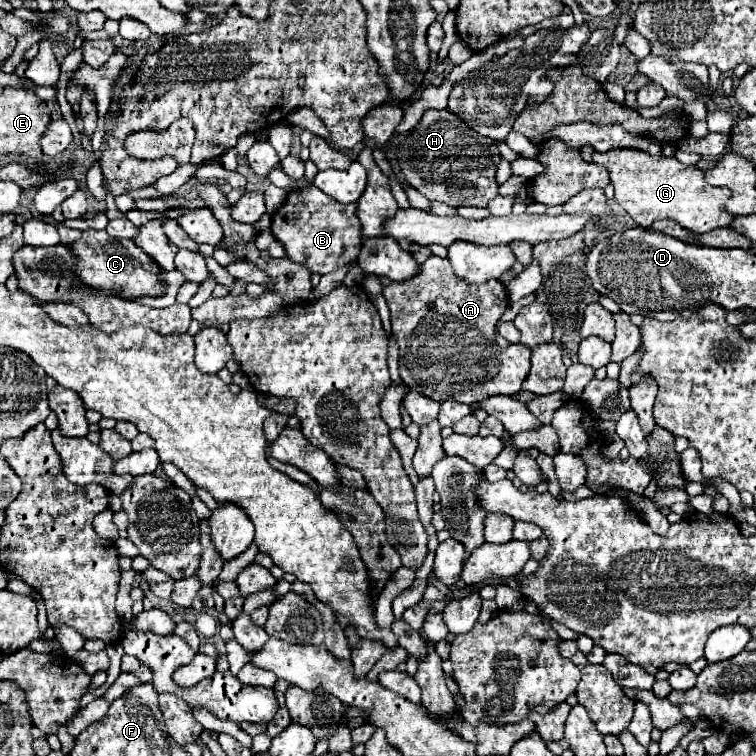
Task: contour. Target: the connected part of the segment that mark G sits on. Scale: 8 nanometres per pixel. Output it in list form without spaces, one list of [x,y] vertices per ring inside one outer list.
[[[614,149],[608,153],[594,153],[592,159],[608,169],[616,189],[616,203],[640,227],[650,227],[656,219],[674,219],[692,233],[708,233],[730,227],[734,221],[734,215],[724,207],[732,195],[730,189],[708,185],[704,181],[704,171],[698,167],[686,167],[676,157],[652,157],[638,149]]]

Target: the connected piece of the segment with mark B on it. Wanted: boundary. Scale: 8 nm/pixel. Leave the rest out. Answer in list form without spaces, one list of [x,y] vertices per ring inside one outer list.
[[[314,185],[286,197],[284,205],[272,215],[272,233],[284,245],[286,257],[320,275],[354,261],[362,247],[362,225],[356,217],[356,205],[338,203]]]

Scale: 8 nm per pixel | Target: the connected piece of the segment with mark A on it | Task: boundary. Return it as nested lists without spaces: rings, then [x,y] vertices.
[[[428,257],[414,277],[384,287],[384,297],[392,315],[392,335],[400,347],[400,377],[404,385],[430,399],[476,403],[490,395],[514,395],[530,371],[530,349],[512,343],[506,349],[494,343],[494,325],[508,309],[508,295],[500,281],[486,281],[480,287],[466,287],[454,279],[448,259]]]

